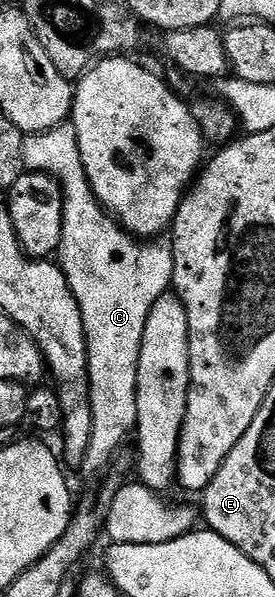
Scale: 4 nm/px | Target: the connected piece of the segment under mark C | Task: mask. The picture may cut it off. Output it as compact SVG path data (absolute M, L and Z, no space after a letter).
M71 123L60 125L56 129L47 129L44 133L34 133L24 138L24 146L22 147L22 155L24 156L25 170L34 173L49 173L60 185L60 189L64 192L64 214L62 215L62 243L58 250L58 264L60 270L66 275L66 279L70 283L70 287L74 291L74 299L78 299L78 307L82 311L82 323L86 331L86 343L88 344L88 390L90 391L90 407L92 408L92 430L90 431L90 447L86 451L86 459L84 460L83 472L96 473L99 469L104 469L112 461L112 456L120 449L120 444L124 440L133 436L136 428L136 420L138 419L138 395L136 388L138 387L138 359L142 351L142 331L146 331L146 319L150 319L150 309L154 307L154 303L158 303L158 299L164 293L169 292L172 276L174 275L174 259L172 258L171 244L164 243L159 245L156 239L141 239L139 236L133 236L103 205L94 195L92 184L88 182L88 176L84 170L82 163L82 155L78 147L78 139L76 138L76 128Z

